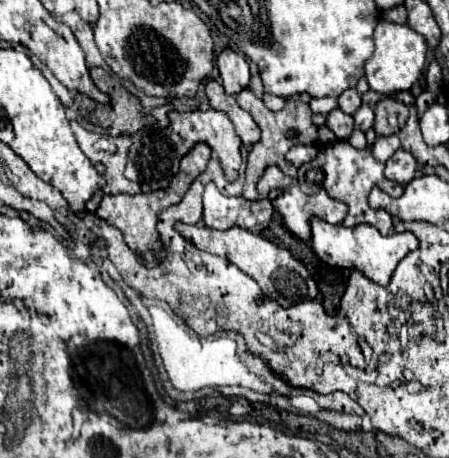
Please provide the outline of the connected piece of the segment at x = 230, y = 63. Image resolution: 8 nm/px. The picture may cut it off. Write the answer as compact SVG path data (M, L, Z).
M226 47L218 59L218 71L222 77L222 85L226 93L236 95L238 91L246 89L250 83L250 71L248 71L248 61L240 51L234 51L230 47Z

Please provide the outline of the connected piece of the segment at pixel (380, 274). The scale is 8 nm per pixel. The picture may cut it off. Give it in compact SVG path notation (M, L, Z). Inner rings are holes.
M312 217L310 219L310 229L312 229L312 249L314 253L328 265L332 267L344 267L344 269L358 269L364 273L364 277L368 277L370 281L378 283L378 285L388 285L390 277L396 269L396 265L400 263L400 259L404 259L410 251L414 251L418 247L418 239L416 235L404 231L404 233L390 233L390 235L380 235L376 227L370 225L356 225L352 229L344 227L344 225L330 225L320 217Z

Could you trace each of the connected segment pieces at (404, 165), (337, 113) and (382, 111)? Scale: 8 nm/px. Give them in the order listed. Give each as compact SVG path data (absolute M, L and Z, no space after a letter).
M398 149L398 151L386 161L384 175L386 175L390 181L396 181L396 183L400 183L400 185L406 185L410 179L416 177L416 159L414 159L408 151Z
M334 109L334 111L330 111L330 115L326 119L326 125L338 139L344 141L344 139L350 137L350 133L354 129L354 119L352 119L352 115L346 115L344 111Z
M392 97L380 99L374 107L376 119L374 119L374 131L378 135L392 135L398 133L398 129L408 119L408 107Z

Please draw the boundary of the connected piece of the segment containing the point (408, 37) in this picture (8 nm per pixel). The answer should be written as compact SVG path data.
M380 21L374 31L374 43L376 43L374 55L364 67L370 89L376 93L382 93L382 95L408 91L422 75L422 69L426 63L426 53L428 53L426 39L420 33L412 31L408 25Z

